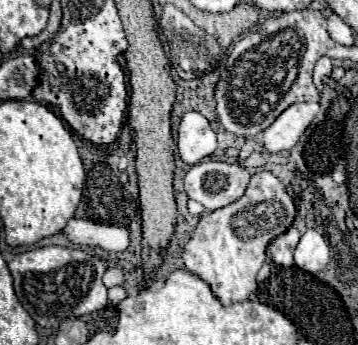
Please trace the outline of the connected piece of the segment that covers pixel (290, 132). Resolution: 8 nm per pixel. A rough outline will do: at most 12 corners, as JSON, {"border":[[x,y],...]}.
{"border":[[318,103],[288,106],[266,130],[268,152],[290,150],[319,112]]}

